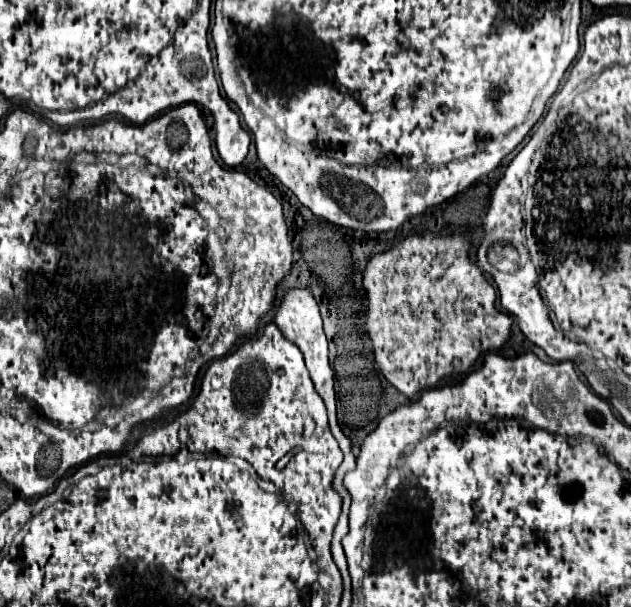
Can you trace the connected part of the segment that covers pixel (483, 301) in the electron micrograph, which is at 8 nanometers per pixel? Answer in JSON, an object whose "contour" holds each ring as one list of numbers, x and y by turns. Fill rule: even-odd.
{"contour":[[408,236,388,254,374,256,366,266,366,328,374,342,376,362,388,382,408,398,434,386,440,378,468,372,482,354,500,348,510,334,512,318,494,308,494,288,468,260,468,248,470,242,464,236],[428,308,434,310,426,314],[454,310,458,314,450,316]]}

